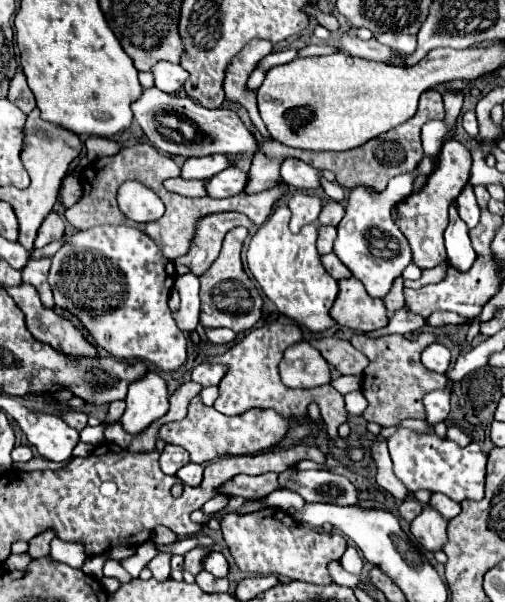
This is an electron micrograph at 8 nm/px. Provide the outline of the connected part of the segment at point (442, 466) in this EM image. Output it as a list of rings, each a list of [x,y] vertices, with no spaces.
[[[399,429],[389,441],[389,455],[393,461],[395,477],[413,493],[419,489],[439,491],[453,501],[461,503],[465,499],[479,501],[483,499],[485,485],[485,463],[487,455],[479,449],[477,443],[469,443],[467,447],[457,447],[453,441],[439,439],[435,433],[419,435],[409,429]]]

